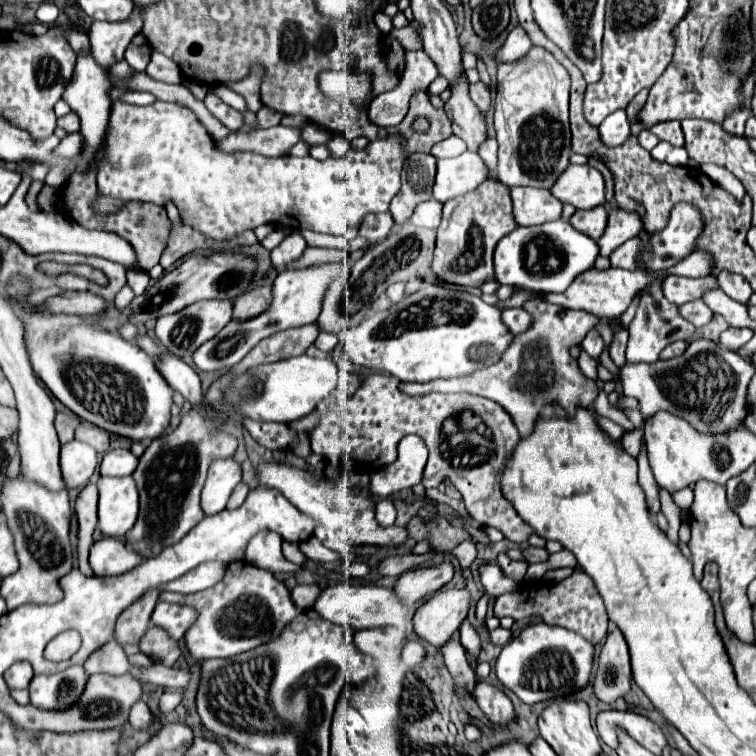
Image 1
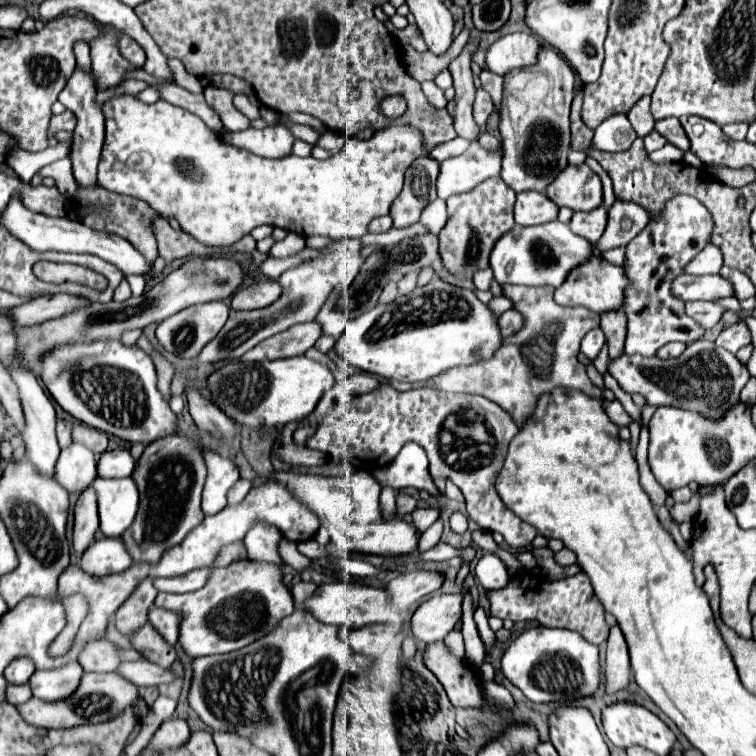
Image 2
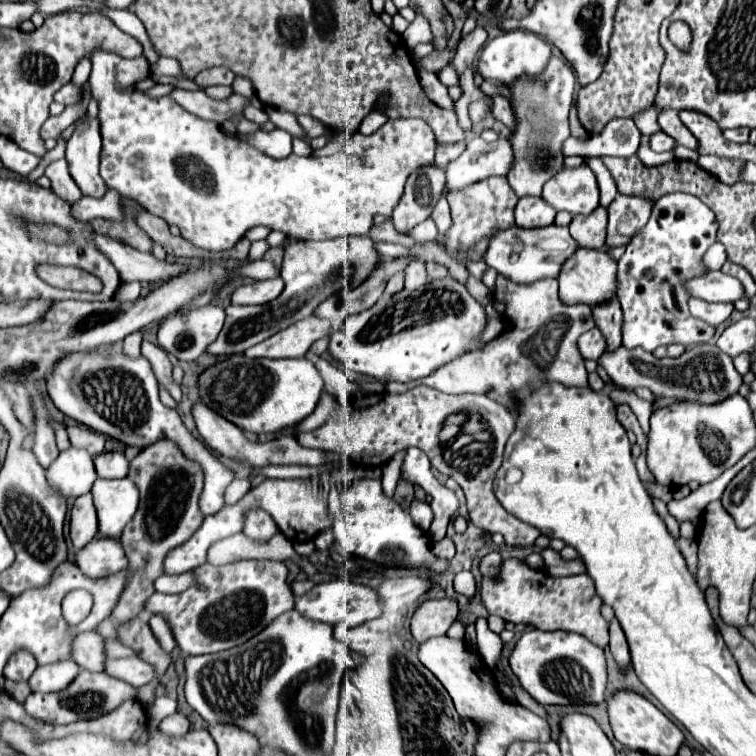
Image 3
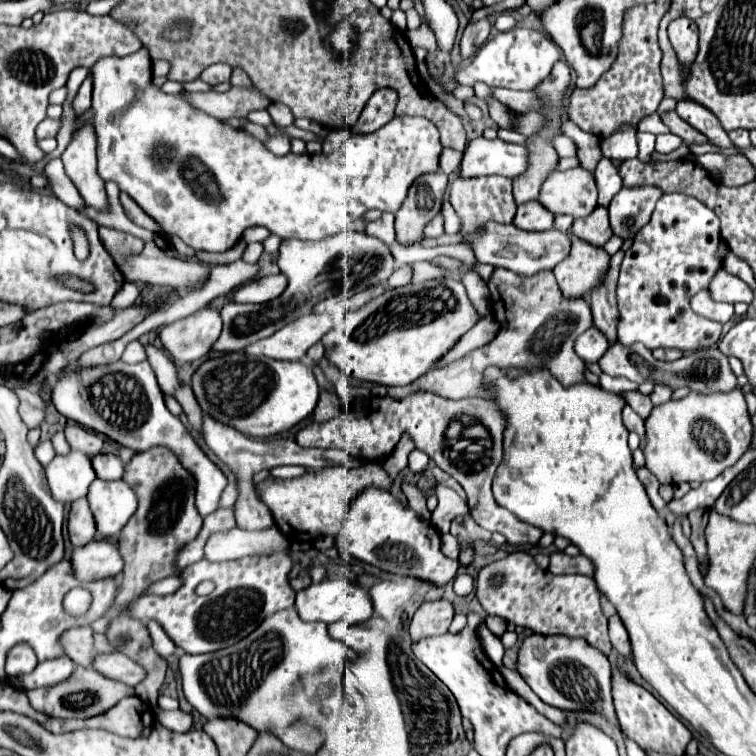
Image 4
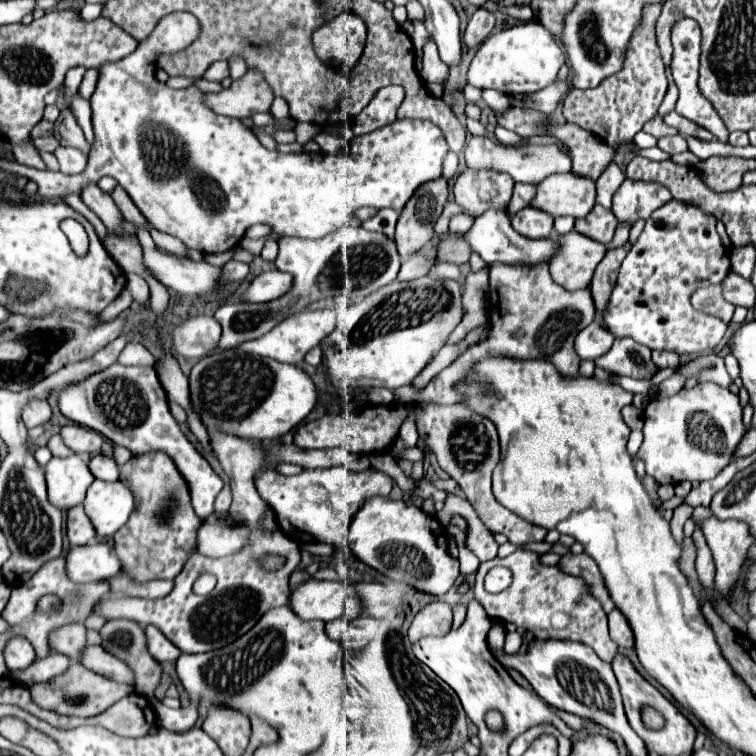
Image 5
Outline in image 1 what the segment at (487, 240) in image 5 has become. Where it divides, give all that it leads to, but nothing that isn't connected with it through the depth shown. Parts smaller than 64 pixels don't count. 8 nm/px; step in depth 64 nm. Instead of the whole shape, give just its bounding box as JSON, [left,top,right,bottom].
[494,220,598,292]

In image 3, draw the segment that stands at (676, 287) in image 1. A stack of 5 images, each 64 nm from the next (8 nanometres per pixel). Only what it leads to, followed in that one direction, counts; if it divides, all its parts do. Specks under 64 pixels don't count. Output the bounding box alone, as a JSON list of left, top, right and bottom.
[688,270,744,302]

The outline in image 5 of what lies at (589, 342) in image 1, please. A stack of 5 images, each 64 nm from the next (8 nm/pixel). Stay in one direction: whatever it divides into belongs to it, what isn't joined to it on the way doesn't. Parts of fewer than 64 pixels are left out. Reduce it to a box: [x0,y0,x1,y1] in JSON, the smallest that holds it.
[574,322,614,360]

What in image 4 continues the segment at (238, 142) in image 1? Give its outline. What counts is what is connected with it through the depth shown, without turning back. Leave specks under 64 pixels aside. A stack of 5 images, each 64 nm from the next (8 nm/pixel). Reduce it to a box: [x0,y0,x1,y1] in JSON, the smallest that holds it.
[264,132,290,156]

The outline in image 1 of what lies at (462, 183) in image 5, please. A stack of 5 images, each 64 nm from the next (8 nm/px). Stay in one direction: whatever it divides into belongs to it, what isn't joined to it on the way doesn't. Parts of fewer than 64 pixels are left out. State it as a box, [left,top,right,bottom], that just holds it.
[430,180,518,288]

